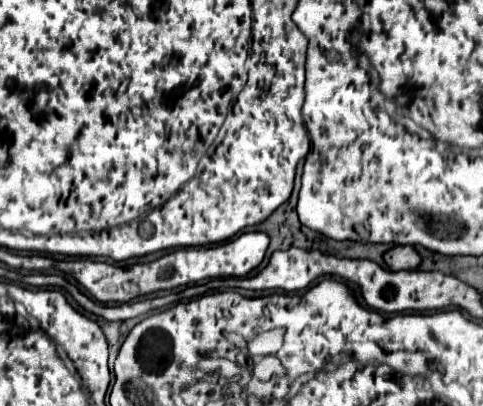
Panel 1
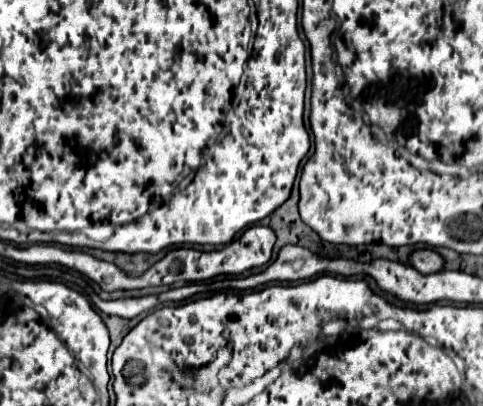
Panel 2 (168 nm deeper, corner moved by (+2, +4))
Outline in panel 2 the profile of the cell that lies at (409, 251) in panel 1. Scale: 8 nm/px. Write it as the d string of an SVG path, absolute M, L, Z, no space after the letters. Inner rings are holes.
M430 248L414 250L408 260L410 260L410 266L416 268L418 272L422 272L422 274L438 272L438 270L442 270L442 264L444 264L444 260L434 250L430 250Z

